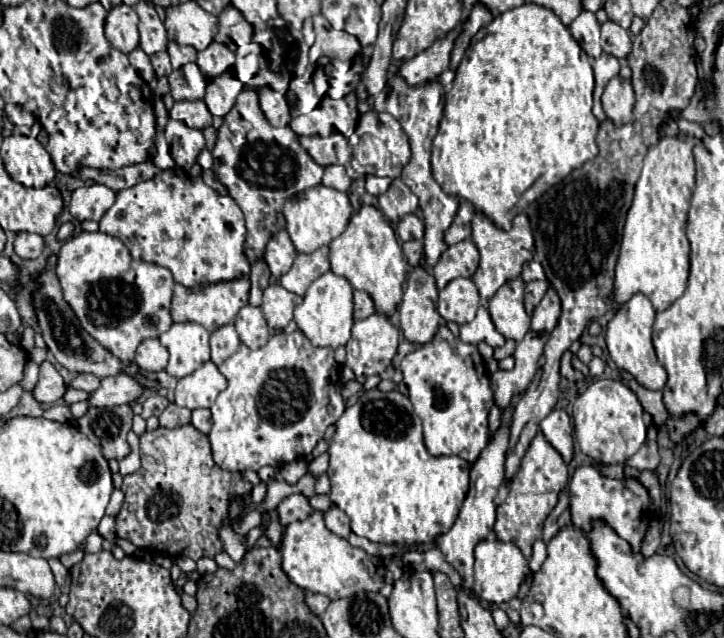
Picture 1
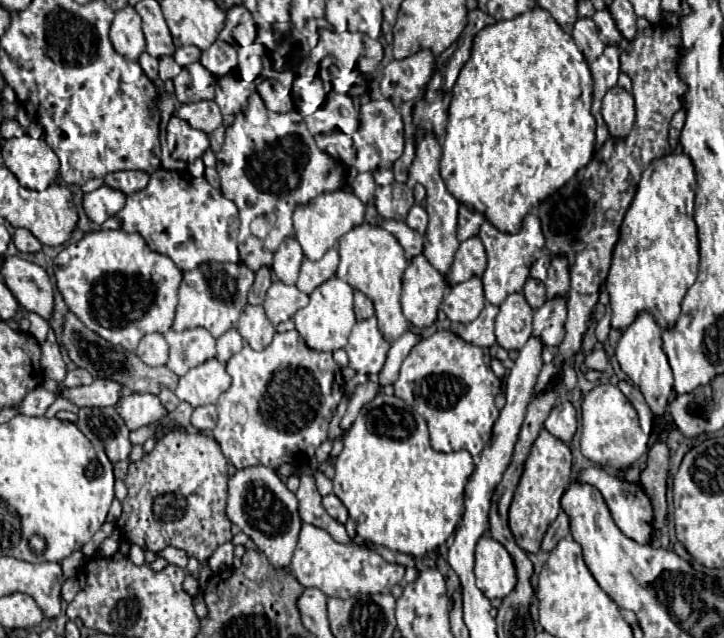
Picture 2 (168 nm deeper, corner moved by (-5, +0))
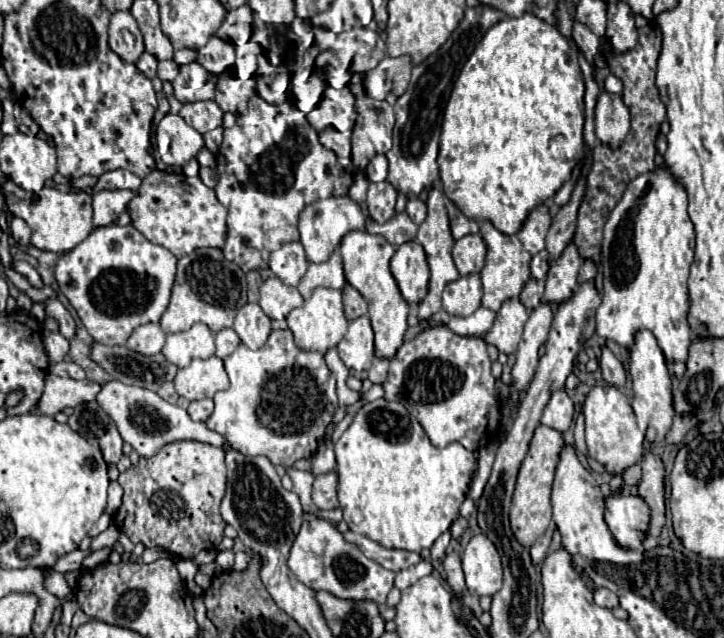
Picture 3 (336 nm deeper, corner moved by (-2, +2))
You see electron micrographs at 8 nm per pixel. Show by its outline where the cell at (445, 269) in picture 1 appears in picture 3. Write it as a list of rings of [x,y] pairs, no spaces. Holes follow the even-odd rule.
[[[466,235],[454,243],[452,257],[460,275],[480,273],[486,261],[486,243],[480,235]]]

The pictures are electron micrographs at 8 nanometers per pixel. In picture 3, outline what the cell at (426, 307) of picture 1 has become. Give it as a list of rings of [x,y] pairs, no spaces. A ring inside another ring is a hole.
[[[408,241],[406,245],[400,245],[390,261],[390,269],[402,291],[402,297],[408,301],[410,307],[416,307],[428,293],[430,277],[422,245],[418,245],[418,241]]]

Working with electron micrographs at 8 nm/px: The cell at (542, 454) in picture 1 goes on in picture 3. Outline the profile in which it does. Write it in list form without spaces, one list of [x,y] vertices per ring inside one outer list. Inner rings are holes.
[[[538,425],[534,431],[534,437],[530,441],[530,451],[522,461],[516,491],[512,497],[509,520],[512,525],[512,533],[518,539],[520,545],[530,547],[550,525],[552,521],[552,507],[550,507],[550,489],[554,481],[554,471],[560,459],[560,451],[564,447],[562,433],[556,429],[550,429],[546,425]]]

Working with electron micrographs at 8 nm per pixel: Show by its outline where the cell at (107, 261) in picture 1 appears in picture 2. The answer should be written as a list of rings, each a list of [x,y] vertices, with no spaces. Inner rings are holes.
[[[91,231],[55,257],[55,279],[67,307],[85,327],[135,351],[143,335],[171,329],[183,273],[169,257],[151,251],[139,233]]]

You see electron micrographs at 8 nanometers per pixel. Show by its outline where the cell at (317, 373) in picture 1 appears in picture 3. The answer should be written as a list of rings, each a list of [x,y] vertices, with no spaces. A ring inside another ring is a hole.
[[[272,331],[268,337],[266,345],[262,349],[246,349],[246,345],[238,345],[238,349],[224,359],[224,369],[230,377],[230,387],[222,393],[214,395],[214,413],[206,419],[206,425],[224,435],[226,441],[240,453],[244,455],[264,455],[272,461],[272,465],[282,465],[290,467],[298,459],[308,459],[320,439],[324,437],[324,431],[328,423],[332,423],[332,417],[336,409],[332,411],[332,405],[328,405],[328,381],[330,381],[330,371],[324,363],[324,355],[318,351],[302,351],[296,347],[292,339],[292,331]]]

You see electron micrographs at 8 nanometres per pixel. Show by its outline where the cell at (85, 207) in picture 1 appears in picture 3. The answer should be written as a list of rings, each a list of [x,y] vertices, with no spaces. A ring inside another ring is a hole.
[[[122,189],[122,191],[100,191],[92,195],[94,205],[94,225],[104,227],[118,219],[128,209],[128,203],[136,197],[134,191]]]

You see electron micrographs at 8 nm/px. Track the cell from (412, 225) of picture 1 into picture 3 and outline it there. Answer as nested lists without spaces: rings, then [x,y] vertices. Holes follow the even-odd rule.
[[[408,199],[408,205],[406,205],[406,213],[410,215],[410,219],[420,225],[424,219],[426,219],[426,203],[422,199]]]

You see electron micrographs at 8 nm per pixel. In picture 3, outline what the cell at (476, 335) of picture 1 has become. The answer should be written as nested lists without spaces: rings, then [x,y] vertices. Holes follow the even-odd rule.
[[[478,307],[468,317],[452,317],[448,321],[448,329],[462,337],[484,337],[492,327],[494,317],[496,317],[494,311],[490,311],[486,307]]]

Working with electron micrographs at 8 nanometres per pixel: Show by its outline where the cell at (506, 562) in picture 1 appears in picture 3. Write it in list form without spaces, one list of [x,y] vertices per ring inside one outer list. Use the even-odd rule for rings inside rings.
[[[478,533],[470,539],[462,555],[466,589],[474,597],[494,595],[502,587],[502,565],[494,543]]]

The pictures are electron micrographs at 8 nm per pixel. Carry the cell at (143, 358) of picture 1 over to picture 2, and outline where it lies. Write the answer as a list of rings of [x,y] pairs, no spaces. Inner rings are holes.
[[[149,333],[141,339],[139,347],[137,347],[137,357],[147,363],[149,367],[159,367],[167,363],[169,357],[169,349],[167,349],[167,341],[163,339],[161,333]]]

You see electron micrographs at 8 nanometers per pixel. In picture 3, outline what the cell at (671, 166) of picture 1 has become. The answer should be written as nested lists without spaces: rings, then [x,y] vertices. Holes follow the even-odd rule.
[[[650,171],[626,187],[620,203],[610,213],[604,225],[602,243],[602,273],[604,291],[602,303],[596,309],[596,333],[616,341],[620,347],[630,349],[634,345],[634,335],[640,329],[648,329],[658,339],[662,353],[668,363],[686,363],[688,345],[692,339],[692,329],[686,321],[688,315],[688,271],[694,259],[694,225],[686,213],[688,199],[684,189],[668,171]]]

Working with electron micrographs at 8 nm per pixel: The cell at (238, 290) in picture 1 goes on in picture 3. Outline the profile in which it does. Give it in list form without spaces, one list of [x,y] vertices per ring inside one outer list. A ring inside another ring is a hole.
[[[194,249],[194,253],[178,259],[178,273],[172,287],[170,303],[160,317],[164,333],[190,329],[194,323],[206,323],[214,333],[232,327],[238,309],[246,303],[244,271],[226,261],[220,249]]]

